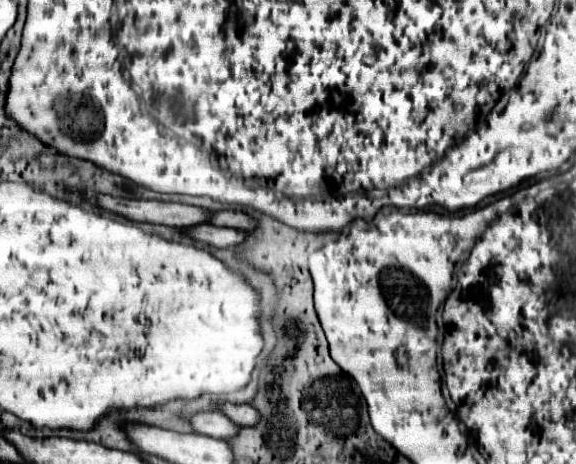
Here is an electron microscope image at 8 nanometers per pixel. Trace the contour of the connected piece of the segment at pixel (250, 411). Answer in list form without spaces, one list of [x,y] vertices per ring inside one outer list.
[[[223,405],[221,413],[227,415],[233,423],[237,423],[239,427],[255,427],[259,423],[259,411],[251,405]]]

